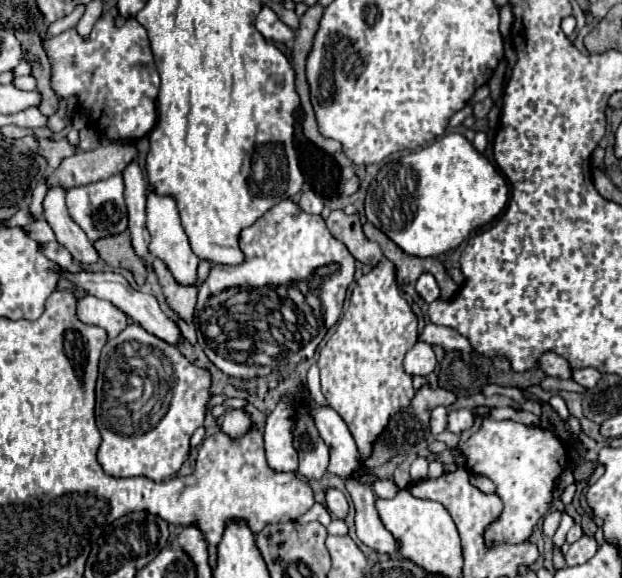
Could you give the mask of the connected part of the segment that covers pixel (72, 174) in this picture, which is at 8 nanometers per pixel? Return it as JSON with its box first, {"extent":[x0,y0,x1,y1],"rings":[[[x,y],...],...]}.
{"extent":[47,143,137,187],"rings":[[[129,143],[99,145],[93,151],[79,151],[61,161],[61,165],[47,175],[47,187],[81,187],[111,175],[121,173],[137,155]]]}

